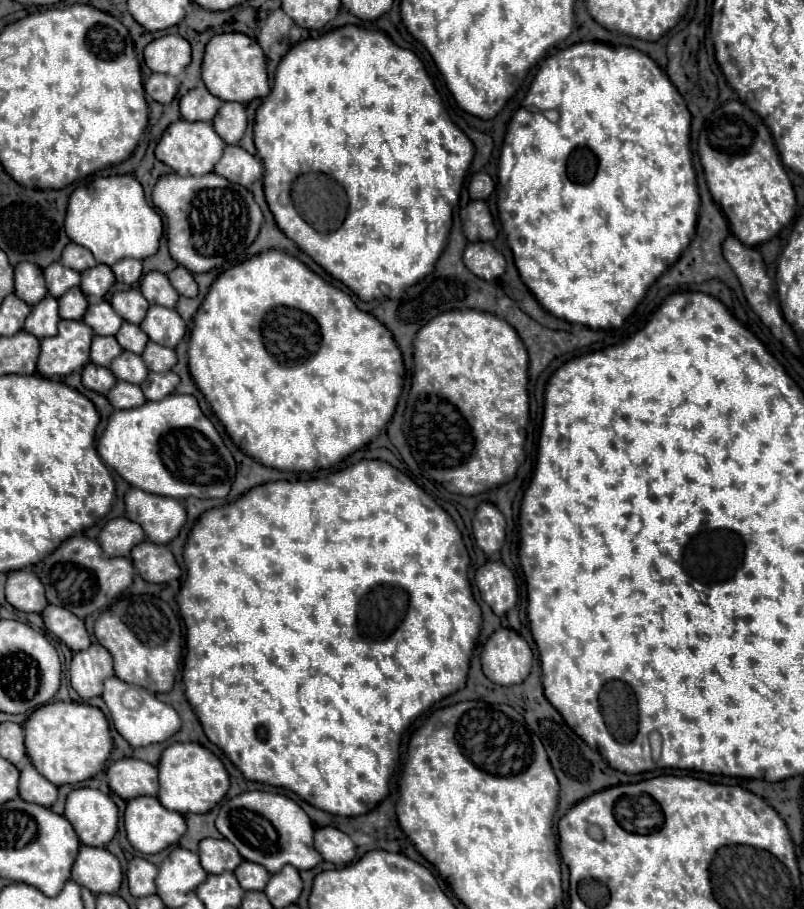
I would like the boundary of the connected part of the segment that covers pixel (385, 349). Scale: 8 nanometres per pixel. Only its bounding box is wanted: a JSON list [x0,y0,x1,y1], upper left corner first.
[187,249,405,473]

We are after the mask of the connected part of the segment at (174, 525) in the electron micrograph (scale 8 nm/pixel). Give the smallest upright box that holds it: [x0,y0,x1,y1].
[125,489,187,545]

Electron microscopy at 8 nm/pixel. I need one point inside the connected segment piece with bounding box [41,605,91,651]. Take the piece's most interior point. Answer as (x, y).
(69, 628)

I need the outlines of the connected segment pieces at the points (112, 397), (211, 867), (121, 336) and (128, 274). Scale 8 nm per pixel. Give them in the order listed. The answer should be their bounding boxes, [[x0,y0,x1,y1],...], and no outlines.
[[107,381,145,409],[199,839,243,873],[115,321,149,355],[113,259,141,285]]

